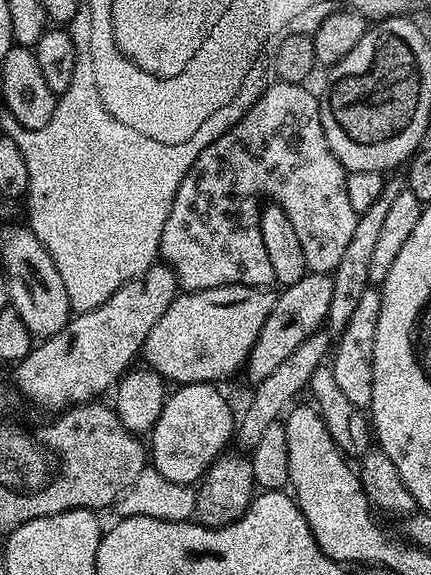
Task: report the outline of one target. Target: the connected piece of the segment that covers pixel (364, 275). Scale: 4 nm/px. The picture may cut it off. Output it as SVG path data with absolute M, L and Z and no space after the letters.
M390 178L386 182L383 193L379 193L379 197L374 204L367 209L367 213L357 216L355 233L352 234L351 241L348 242L347 249L344 250L338 267L332 271L331 309L325 318L330 336L336 337L341 334L341 331L347 325L347 321L351 321L351 316L355 313L355 308L359 305L359 300L363 297L363 293L371 286L369 282L371 256L380 236L381 226L383 226L387 218L387 212L394 203L395 197L399 197L399 193L403 190L402 180L400 178L397 179Z

